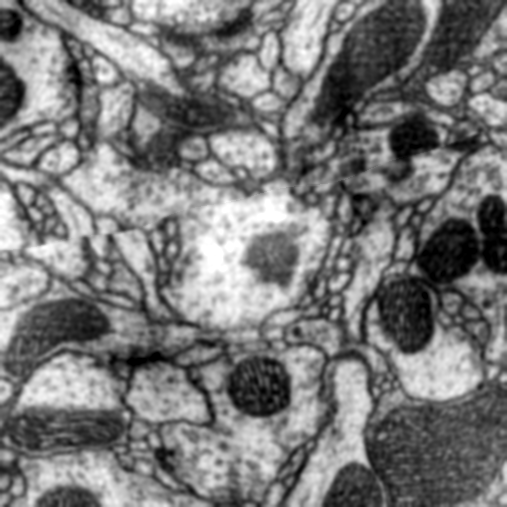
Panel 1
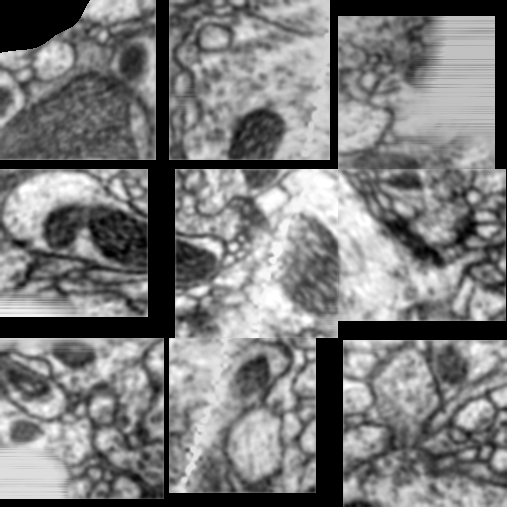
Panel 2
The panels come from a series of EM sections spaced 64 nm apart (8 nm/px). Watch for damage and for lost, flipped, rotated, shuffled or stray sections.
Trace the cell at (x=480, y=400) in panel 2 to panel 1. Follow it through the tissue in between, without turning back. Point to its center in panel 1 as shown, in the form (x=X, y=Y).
(x=106, y=75)

